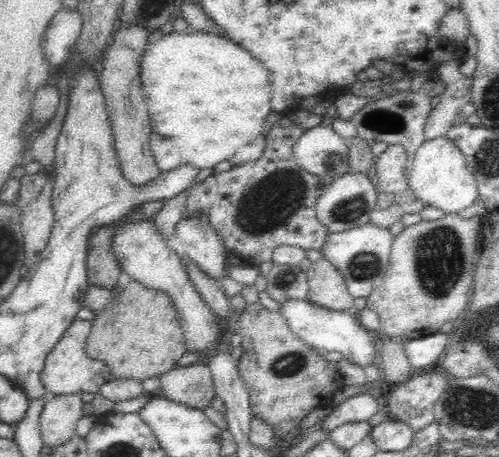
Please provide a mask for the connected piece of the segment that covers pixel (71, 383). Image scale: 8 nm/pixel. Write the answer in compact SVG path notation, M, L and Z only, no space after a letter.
M75 318L61 335L61 339L47 355L40 380L46 391L55 395L69 395L81 393L97 393L100 382L105 379L107 372L105 362L91 359L86 355L85 347L89 337L92 322Z

